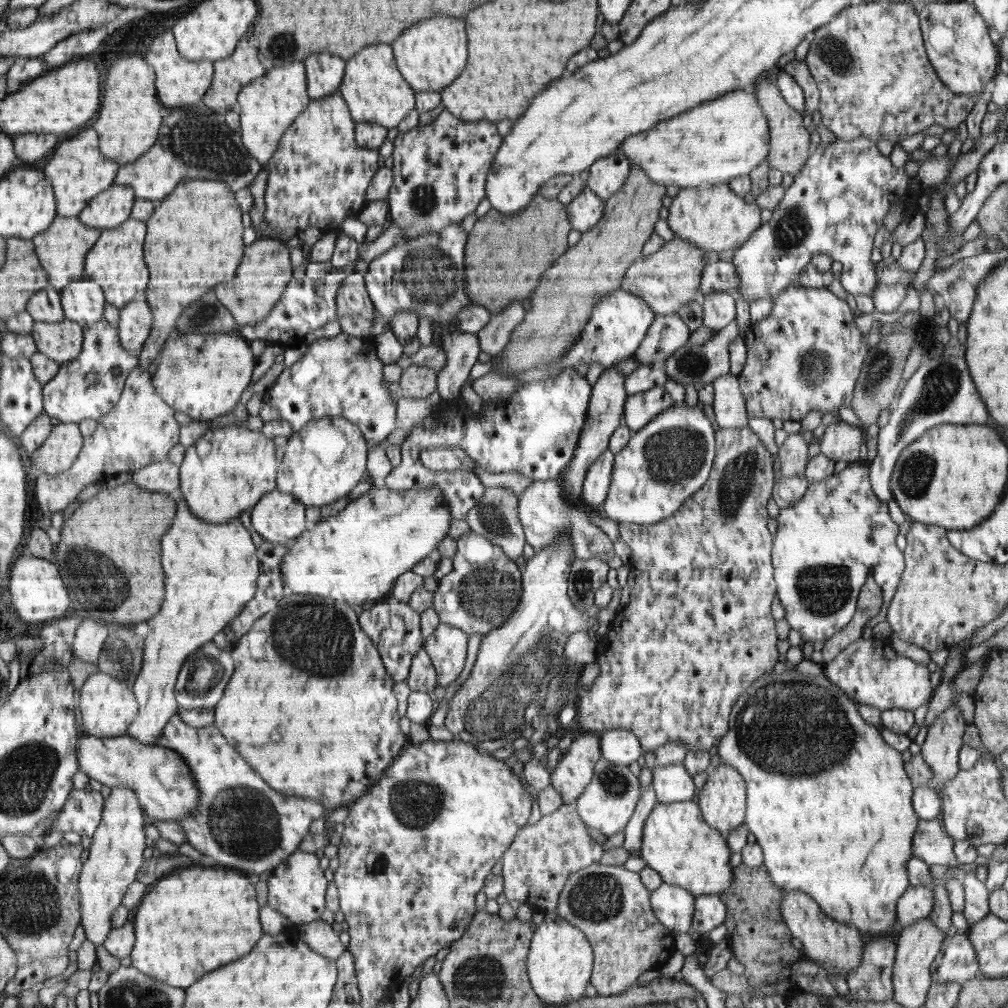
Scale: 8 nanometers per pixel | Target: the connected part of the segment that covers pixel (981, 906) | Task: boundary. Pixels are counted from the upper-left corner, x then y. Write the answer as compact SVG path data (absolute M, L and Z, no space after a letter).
M974 873L966 874L963 881L965 907L963 910L966 920L971 925L984 918L989 910L989 890L984 882L978 880Z

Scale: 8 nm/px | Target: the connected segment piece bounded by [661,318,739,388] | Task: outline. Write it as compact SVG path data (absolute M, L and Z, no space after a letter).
M736 318L728 326L716 333L711 339L702 345L688 346L688 343L681 346L674 354L671 354L661 365L663 366L668 379L680 382L685 386L692 385L700 388L709 382L714 382L721 376L731 372L730 366L730 343L739 336L738 323Z

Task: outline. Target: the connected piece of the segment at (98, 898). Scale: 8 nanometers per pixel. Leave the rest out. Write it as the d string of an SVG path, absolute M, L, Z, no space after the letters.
M112 787L101 823L91 836L90 848L86 850L78 883L81 894L81 923L86 940L90 940L90 944L95 947L104 946L108 932L114 929L111 924L112 916L122 906L123 896L128 887L137 880L142 866L146 818L140 805L139 797L131 788Z

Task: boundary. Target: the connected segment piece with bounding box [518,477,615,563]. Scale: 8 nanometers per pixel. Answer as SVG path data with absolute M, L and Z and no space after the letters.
M559 477L533 482L521 495L518 510L519 522L525 534L525 542L532 546L535 553L544 550L549 544L555 542L560 537L560 533L564 532L564 529L570 529L570 533L572 533L571 544L574 544L576 559L598 558L607 563L614 558L613 542L598 526L594 526L590 522L586 508L582 506L582 503L572 505L568 502L567 494L564 493Z

